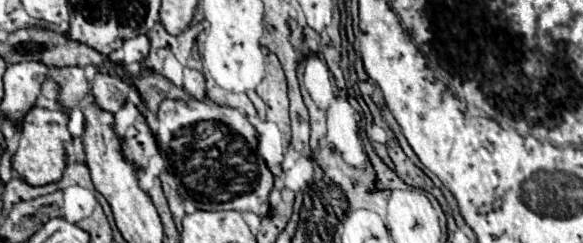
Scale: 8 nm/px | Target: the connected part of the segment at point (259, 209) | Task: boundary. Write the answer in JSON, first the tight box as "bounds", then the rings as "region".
{"bounds":[158,99,272,217],"region":[[[198,99],[190,101],[162,101],[158,109],[158,139],[160,149],[166,153],[170,171],[184,183],[188,197],[196,203],[198,209],[204,211],[252,211],[258,217],[268,215],[268,195],[272,189],[272,173],[258,153],[256,129],[248,123],[248,119],[232,107],[204,103]]]}

